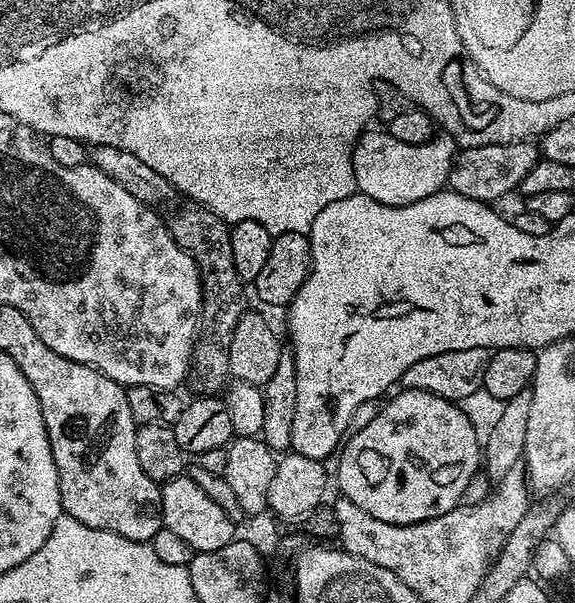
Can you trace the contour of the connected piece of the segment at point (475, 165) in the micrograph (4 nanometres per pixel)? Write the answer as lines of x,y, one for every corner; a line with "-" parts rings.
535,141
490,144
489,146
466,146
457,153
448,173
447,189
479,202
495,203
495,198
515,191
526,180
526,172
534,168
538,160
538,146

